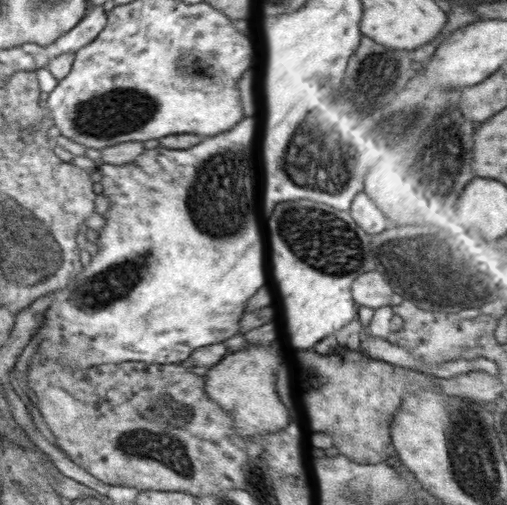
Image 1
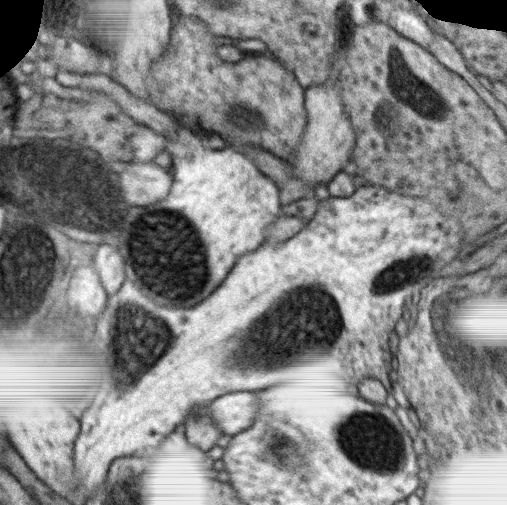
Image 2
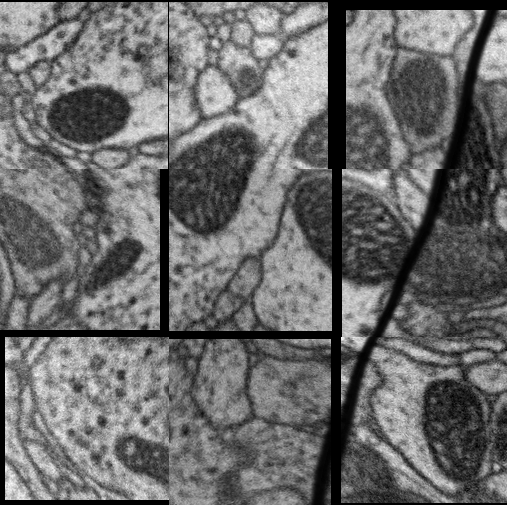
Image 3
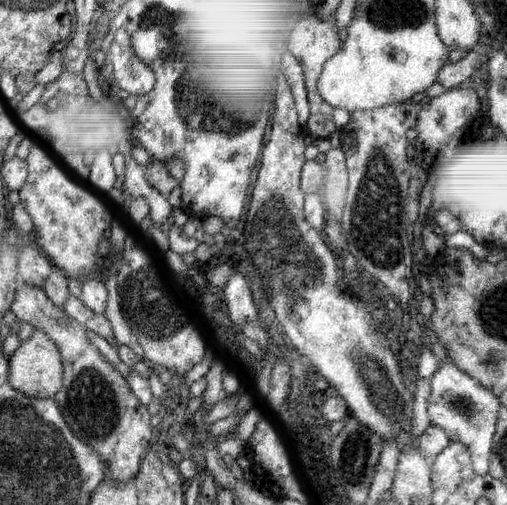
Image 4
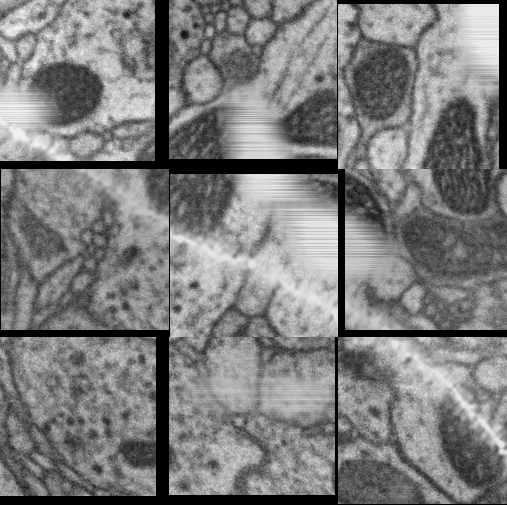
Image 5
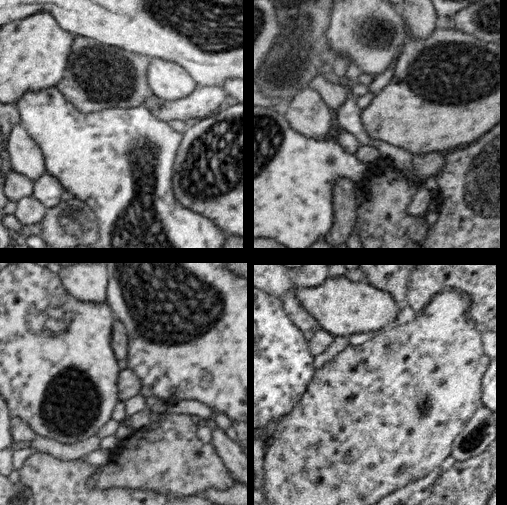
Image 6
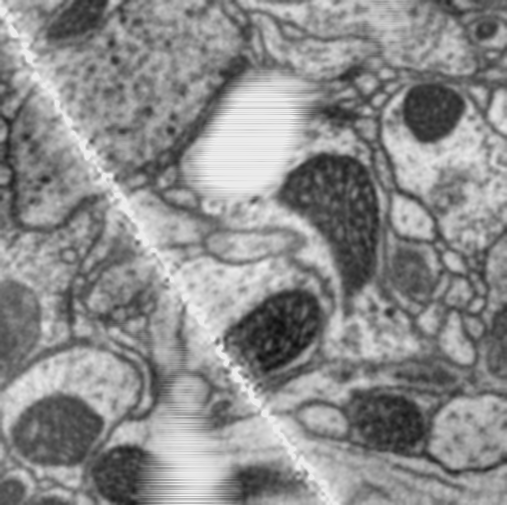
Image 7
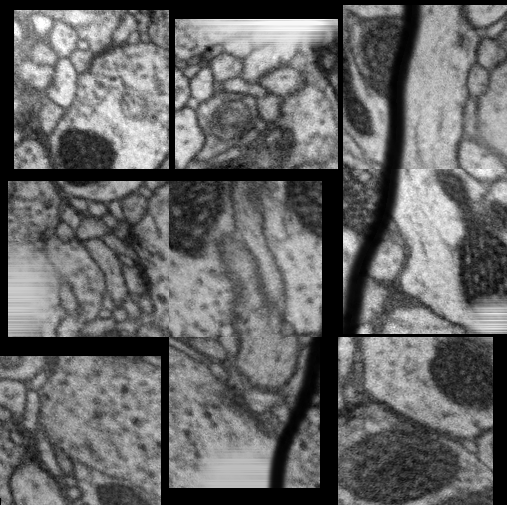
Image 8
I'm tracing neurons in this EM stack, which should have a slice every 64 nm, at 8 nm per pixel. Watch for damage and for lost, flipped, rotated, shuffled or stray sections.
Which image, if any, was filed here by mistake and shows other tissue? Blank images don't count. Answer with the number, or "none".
4

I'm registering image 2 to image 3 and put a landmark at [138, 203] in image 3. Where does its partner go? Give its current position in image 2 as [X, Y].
[361, 324]

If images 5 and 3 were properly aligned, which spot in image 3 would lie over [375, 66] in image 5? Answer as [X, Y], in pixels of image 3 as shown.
[412, 76]

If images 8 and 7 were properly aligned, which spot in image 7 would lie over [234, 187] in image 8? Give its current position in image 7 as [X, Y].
[331, 245]

